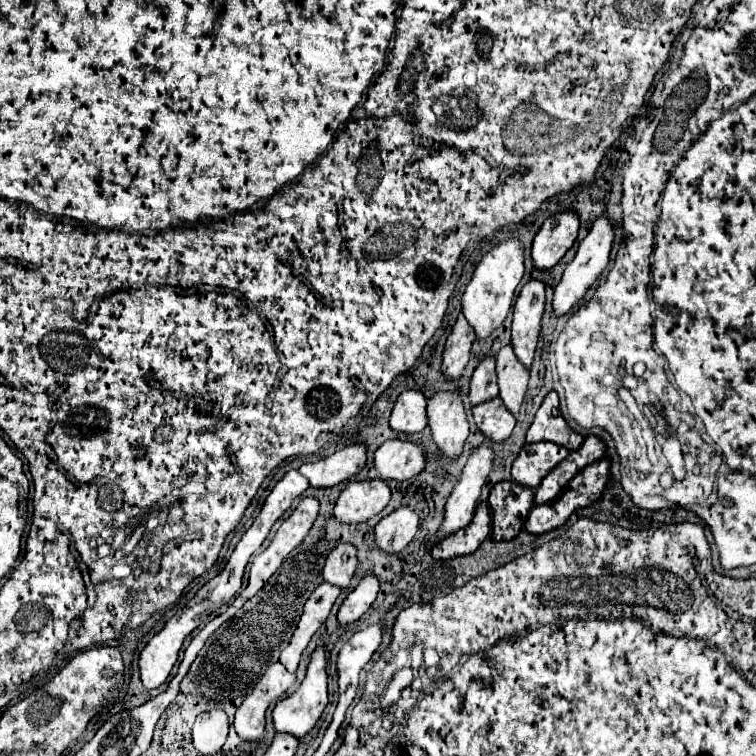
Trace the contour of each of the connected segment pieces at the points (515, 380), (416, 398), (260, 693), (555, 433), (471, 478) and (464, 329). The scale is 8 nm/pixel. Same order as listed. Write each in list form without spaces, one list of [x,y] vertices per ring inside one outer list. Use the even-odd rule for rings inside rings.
[[[506,345],[498,351],[496,373],[498,373],[498,385],[500,385],[500,399],[512,411],[512,415],[518,415],[526,395],[530,369],[518,361],[512,345]]]
[[[402,391],[390,415],[390,427],[396,433],[418,433],[426,427],[426,397],[422,391]]]
[[[272,663],[256,683],[254,691],[236,709],[234,727],[242,739],[256,741],[264,733],[264,713],[268,705],[282,697],[296,683],[296,675],[286,671],[282,663]]]
[[[550,391],[544,397],[532,425],[526,431],[526,443],[538,443],[538,441],[550,441],[550,443],[562,445],[570,451],[576,451],[580,447],[580,443],[584,441],[578,433],[574,433],[566,425],[566,421],[558,413],[558,395],[556,395],[556,391]]]
[[[480,445],[474,449],[474,453],[470,455],[470,459],[462,469],[462,475],[452,495],[446,501],[446,517],[440,533],[436,535],[436,541],[444,539],[452,531],[466,527],[472,521],[472,515],[478,505],[480,489],[492,467],[492,459],[494,459],[494,451],[488,445]]]
[[[460,313],[452,333],[446,339],[444,345],[444,361],[442,361],[442,371],[446,377],[450,379],[458,379],[470,359],[470,347],[476,339],[476,333],[472,331],[472,327],[468,325],[468,321],[464,319],[464,315]]]

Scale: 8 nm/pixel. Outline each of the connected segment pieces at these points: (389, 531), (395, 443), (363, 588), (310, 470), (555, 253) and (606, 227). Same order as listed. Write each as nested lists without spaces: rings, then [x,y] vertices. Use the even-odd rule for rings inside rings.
[[[400,507],[376,525],[376,543],[386,553],[400,553],[414,539],[416,531],[418,515],[408,507]]]
[[[390,439],[376,449],[374,467],[382,479],[414,479],[426,467],[426,451],[418,443]]]
[[[374,573],[364,575],[360,585],[344,599],[344,603],[342,603],[340,611],[338,611],[340,625],[354,623],[360,615],[364,615],[370,609],[370,605],[374,603],[378,591],[380,591],[380,583],[378,583],[376,575]]]
[[[354,443],[338,449],[334,455],[316,463],[304,463],[298,471],[310,481],[312,487],[332,487],[348,481],[366,465],[366,445]]]
[[[574,209],[548,217],[532,243],[532,259],[538,269],[554,267],[578,237],[578,213]]]
[[[600,215],[594,225],[590,227],[588,235],[580,241],[580,247],[578,247],[578,253],[576,257],[566,265],[564,269],[564,275],[562,275],[562,281],[558,283],[558,287],[554,289],[554,317],[562,317],[564,313],[568,313],[580,299],[582,295],[586,293],[586,289],[598,279],[598,275],[604,271],[604,267],[608,265],[608,257],[610,257],[610,249],[612,249],[612,241],[614,241],[614,231],[612,231],[612,223],[610,219],[604,215]]]

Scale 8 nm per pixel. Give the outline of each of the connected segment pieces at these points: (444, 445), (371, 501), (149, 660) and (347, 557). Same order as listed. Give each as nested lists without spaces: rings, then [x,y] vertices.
[[[438,391],[428,399],[428,427],[444,455],[458,457],[462,453],[468,437],[468,421],[458,391]]]
[[[352,481],[348,483],[334,507],[334,515],[340,523],[364,523],[378,515],[390,501],[390,489],[384,481]]]
[[[176,613],[172,619],[168,619],[164,629],[148,641],[138,659],[140,681],[146,689],[156,689],[168,679],[184,639],[194,629],[196,629],[196,619],[178,619]]]
[[[340,543],[326,557],[326,565],[322,569],[324,581],[346,589],[350,585],[350,579],[354,575],[356,565],[358,565],[356,547],[350,543]]]

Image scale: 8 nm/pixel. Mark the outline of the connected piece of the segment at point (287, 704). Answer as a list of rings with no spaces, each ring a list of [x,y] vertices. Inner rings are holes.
[[[316,647],[316,651],[312,653],[308,671],[306,671],[306,679],[300,683],[300,687],[284,697],[282,701],[276,703],[276,707],[272,709],[272,717],[274,717],[274,727],[276,731],[284,731],[296,737],[304,737],[320,719],[324,707],[328,705],[328,691],[326,691],[326,655],[324,655],[324,647]]]

